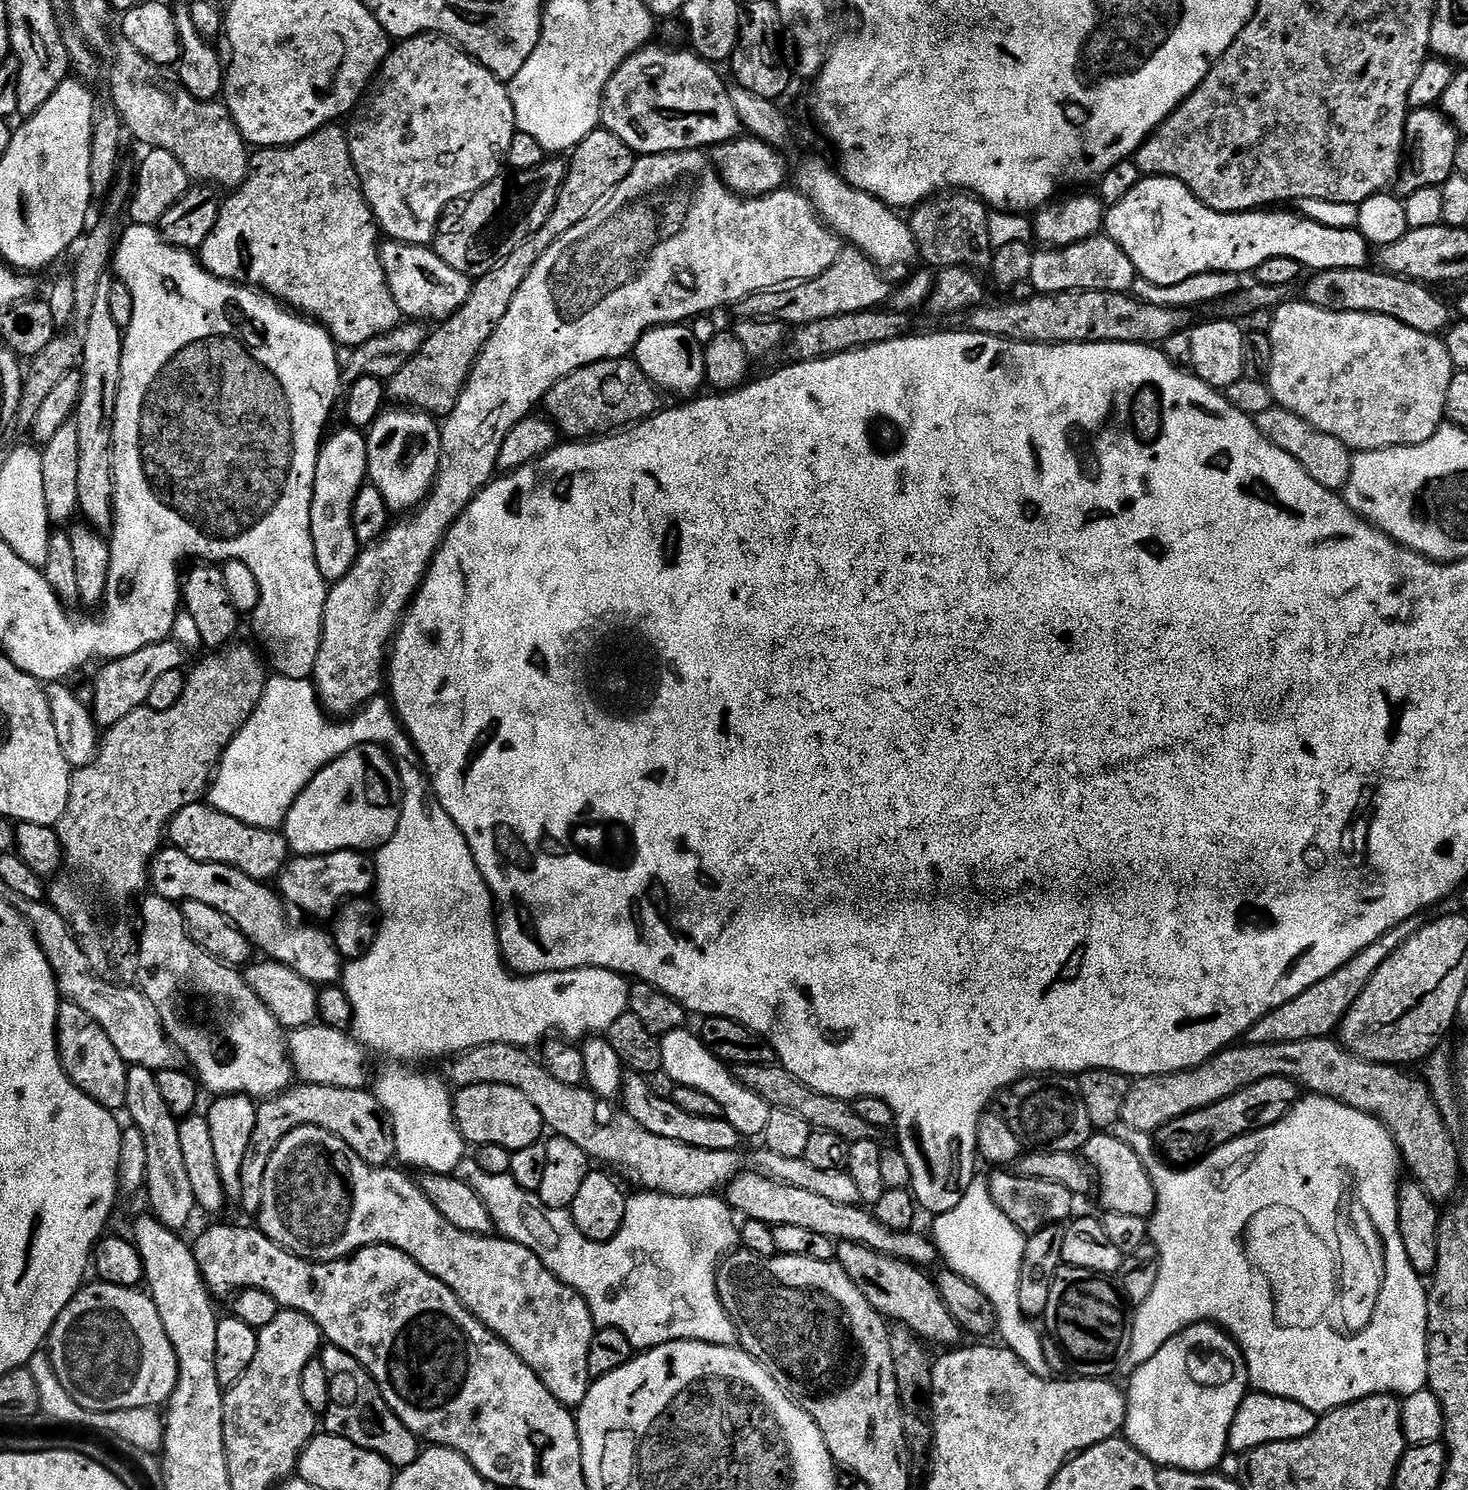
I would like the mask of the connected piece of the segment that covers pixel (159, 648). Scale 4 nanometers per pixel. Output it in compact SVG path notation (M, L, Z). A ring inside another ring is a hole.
M169 638L157 644L142 646L142 650L134 650L134 654L126 654L117 660L107 661L92 684L90 711L92 719L96 721L97 729L110 729L118 722L122 722L126 714L134 714L134 710L145 707L150 698L151 688L165 674L181 671L185 667L184 659L186 659L184 649Z

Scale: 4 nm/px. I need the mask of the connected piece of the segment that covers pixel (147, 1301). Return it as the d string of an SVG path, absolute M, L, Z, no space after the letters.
M103 1282L85 1283L74 1299L58 1314L52 1333L46 1341L47 1363L52 1366L55 1383L72 1399L75 1407L89 1413L125 1412L135 1408L156 1408L167 1405L178 1382L178 1360L166 1330L162 1330L162 1318L158 1318L158 1306L151 1296L139 1287L123 1288Z

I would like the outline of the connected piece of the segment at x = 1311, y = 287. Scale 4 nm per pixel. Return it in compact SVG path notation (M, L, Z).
M1367 269L1326 270L1315 273L1311 277L1313 280L1309 282L1308 288L1306 284L1307 303L1330 312L1365 312L1366 314L1378 314L1386 318L1394 318L1398 322L1410 326L1410 330L1418 330L1422 334L1430 334L1431 336L1447 333L1450 327L1448 308L1432 293L1435 291L1431 287L1415 280L1405 280L1403 276L1389 276L1383 270L1372 271Z

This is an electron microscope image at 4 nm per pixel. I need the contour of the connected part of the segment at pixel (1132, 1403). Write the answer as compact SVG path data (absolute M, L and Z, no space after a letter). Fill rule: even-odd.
M1211 1322L1195 1324L1178 1334L1174 1334L1174 1338L1170 1338L1170 1342L1166 1342L1166 1346L1162 1346L1162 1350L1158 1350L1158 1354L1154 1354L1154 1358L1150 1358L1150 1362L1138 1366L1131 1374L1133 1376L1129 1378L1128 1384L1126 1383L1128 1413L1122 1429L1128 1443L1135 1446L1151 1464L1156 1465L1157 1469L1177 1468L1183 1472L1210 1472L1219 1469L1221 1467L1219 1464L1223 1462L1224 1455L1229 1455L1230 1452L1228 1435L1230 1434L1230 1426L1234 1422L1234 1414L1238 1414L1238 1406L1242 1406L1244 1397L1249 1395L1250 1392L1248 1367L1244 1361L1241 1345L1233 1340L1223 1328Z

